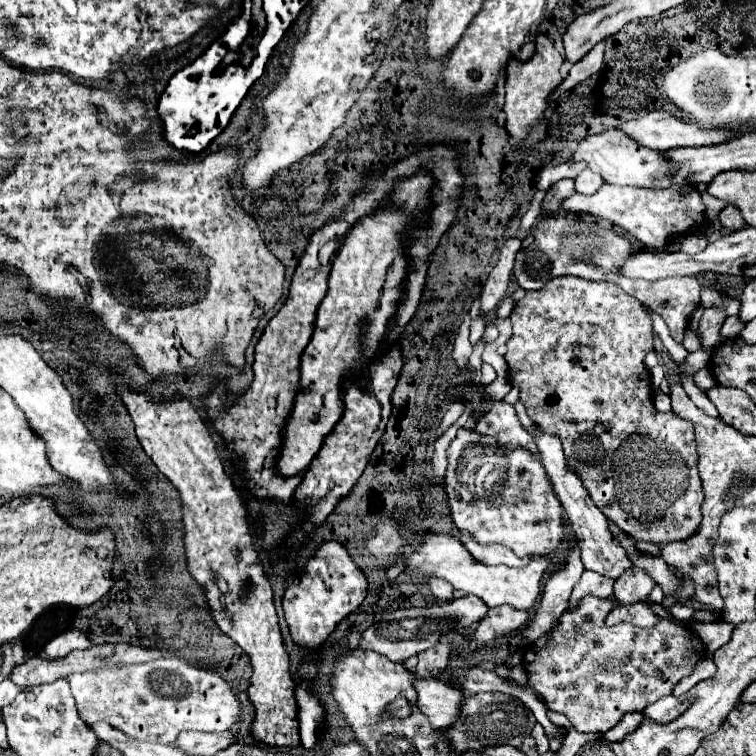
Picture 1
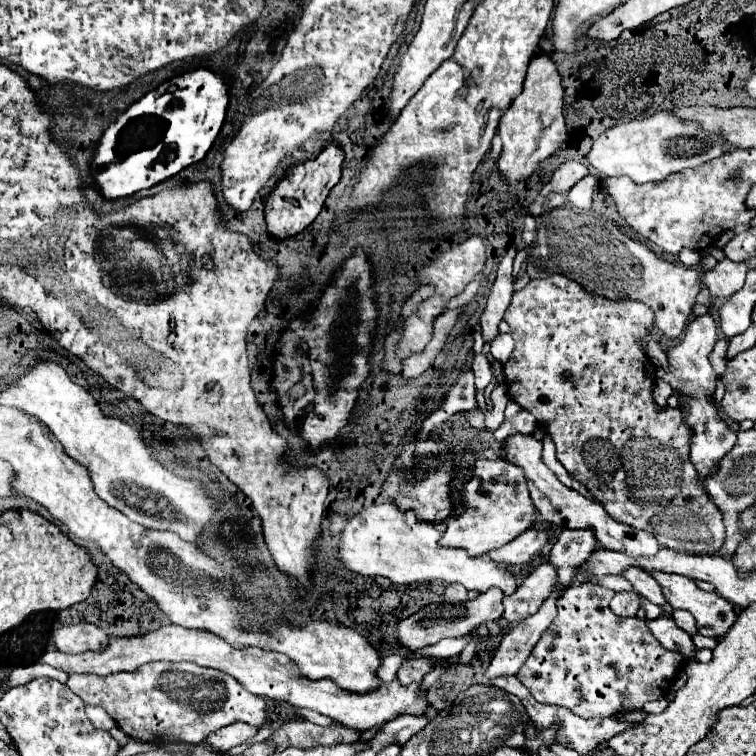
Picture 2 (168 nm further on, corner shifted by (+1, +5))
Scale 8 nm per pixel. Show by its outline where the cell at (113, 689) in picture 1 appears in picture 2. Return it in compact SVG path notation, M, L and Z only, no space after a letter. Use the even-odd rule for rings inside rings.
M150 662L140 666L134 672L116 672L108 676L98 674L70 674L68 688L78 694L84 704L102 706L112 720L118 724L122 732L126 732L130 738L140 742L202 742L208 734L214 730L220 730L224 726L230 726L238 720L250 724L250 726L264 726L268 720L266 710L266 698L254 696L248 690L244 690L242 684L238 684L236 678L222 674L214 668L202 668L192 662Z

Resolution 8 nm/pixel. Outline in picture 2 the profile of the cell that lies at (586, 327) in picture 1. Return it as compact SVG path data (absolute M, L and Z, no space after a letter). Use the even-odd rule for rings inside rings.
M554 274L550 278L530 280L522 290L514 292L512 302L504 314L504 320L508 322L510 334L516 342L512 358L504 364L508 396L512 400L516 400L516 404L520 404L524 410L528 410L536 418L538 426L550 434L552 442L556 444L556 456L562 462L562 466L570 472L570 476L576 478L578 482L582 482L592 492L592 496L598 502L602 502L602 506L606 506L606 512L612 518L618 518L618 522L634 526L636 530L654 534L660 546L666 546L676 552L698 554L698 556L716 554L724 544L726 530L722 524L722 512L716 508L716 504L710 500L710 496L698 484L698 472L690 462L690 428L684 424L680 408L668 408L668 410L658 412L656 404L652 400L654 368L652 368L648 356L644 354L644 344L642 344L642 338L652 332L652 324L654 324L652 310L644 302L636 302L636 300L608 300L608 298L600 298L600 296L590 296L578 282L574 282L562 274Z

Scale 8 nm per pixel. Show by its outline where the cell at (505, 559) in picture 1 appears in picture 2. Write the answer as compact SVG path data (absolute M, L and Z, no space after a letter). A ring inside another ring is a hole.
M526 530L514 542L488 552L488 556L494 562L506 562L506 564L528 564L534 556L542 552L542 548L550 542L550 534L546 530Z

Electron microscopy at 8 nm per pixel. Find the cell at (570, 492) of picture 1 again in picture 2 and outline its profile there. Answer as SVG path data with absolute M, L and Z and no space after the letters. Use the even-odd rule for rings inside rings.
M630 568L630 570L624 572L624 578L632 582L634 590L636 590L640 596L644 596L646 600L650 600L650 602L656 604L656 606L662 606L664 616L670 616L670 618L672 618L674 608L666 602L664 594L662 594L662 588L658 586L658 582L654 582L654 578L652 578L648 572L642 572L642 570L638 570L638 568Z

